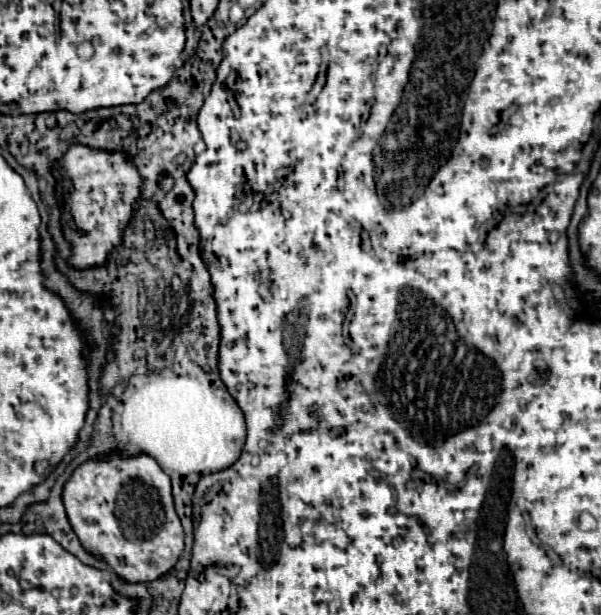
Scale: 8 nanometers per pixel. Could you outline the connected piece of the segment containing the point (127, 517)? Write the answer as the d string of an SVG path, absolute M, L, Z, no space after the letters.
M109 452L101 460L87 460L77 466L63 486L63 506L81 544L105 562L127 582L151 582L167 574L183 552L183 526L173 506L171 480L147 454L123 456Z

